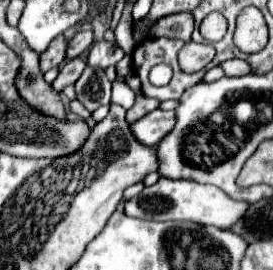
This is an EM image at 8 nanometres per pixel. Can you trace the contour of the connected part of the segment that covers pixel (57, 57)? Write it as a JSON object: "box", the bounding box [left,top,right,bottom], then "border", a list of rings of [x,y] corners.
{"box":[39,35,69,71],"border":[[[57,35],[57,39],[49,45],[49,49],[39,57],[43,71],[47,71],[47,69],[57,67],[57,65],[63,63],[65,51],[67,51],[67,43],[69,43],[69,41],[65,39],[65,35]]]}

